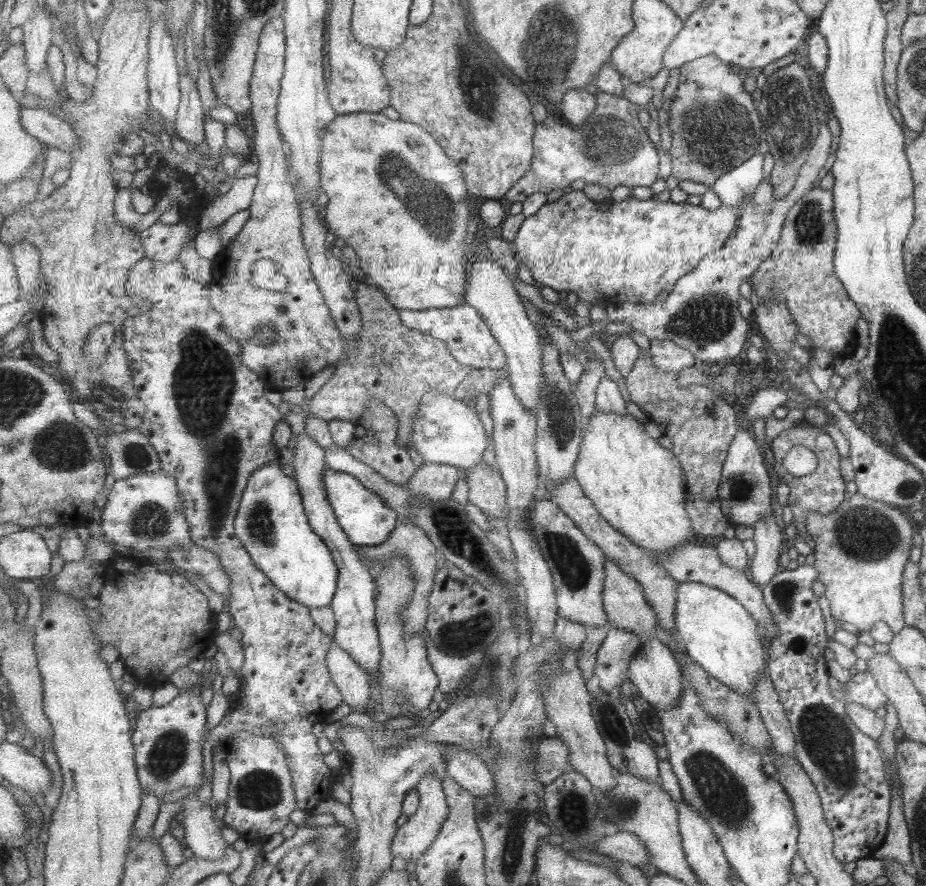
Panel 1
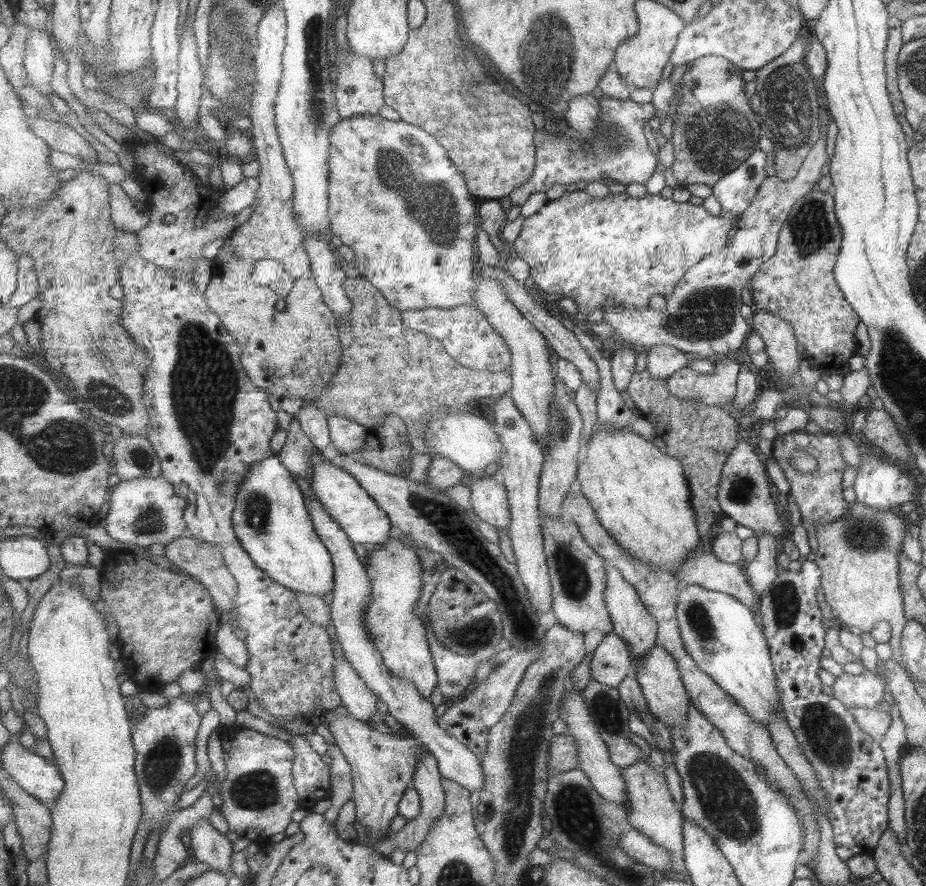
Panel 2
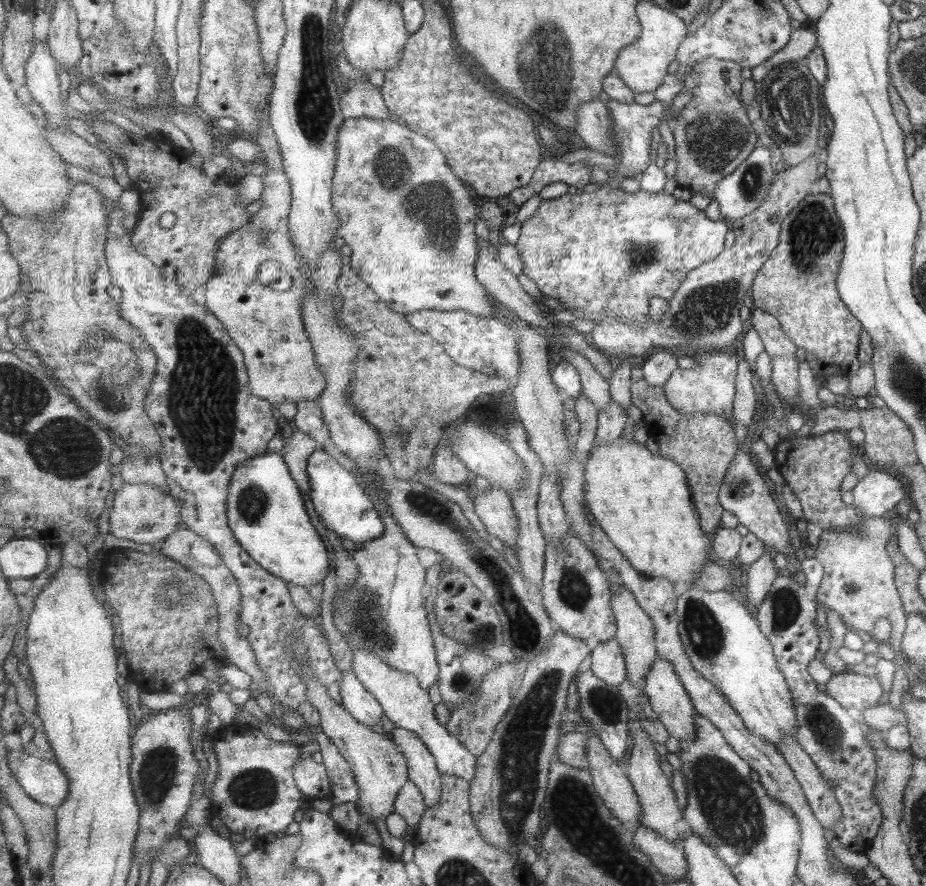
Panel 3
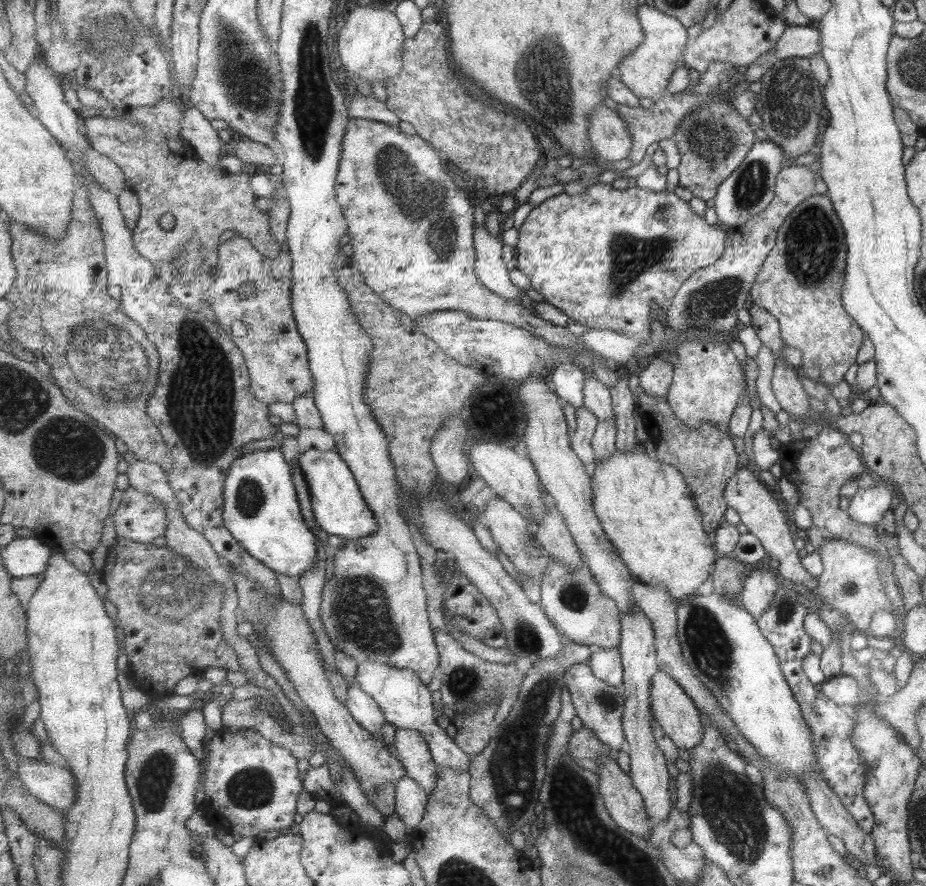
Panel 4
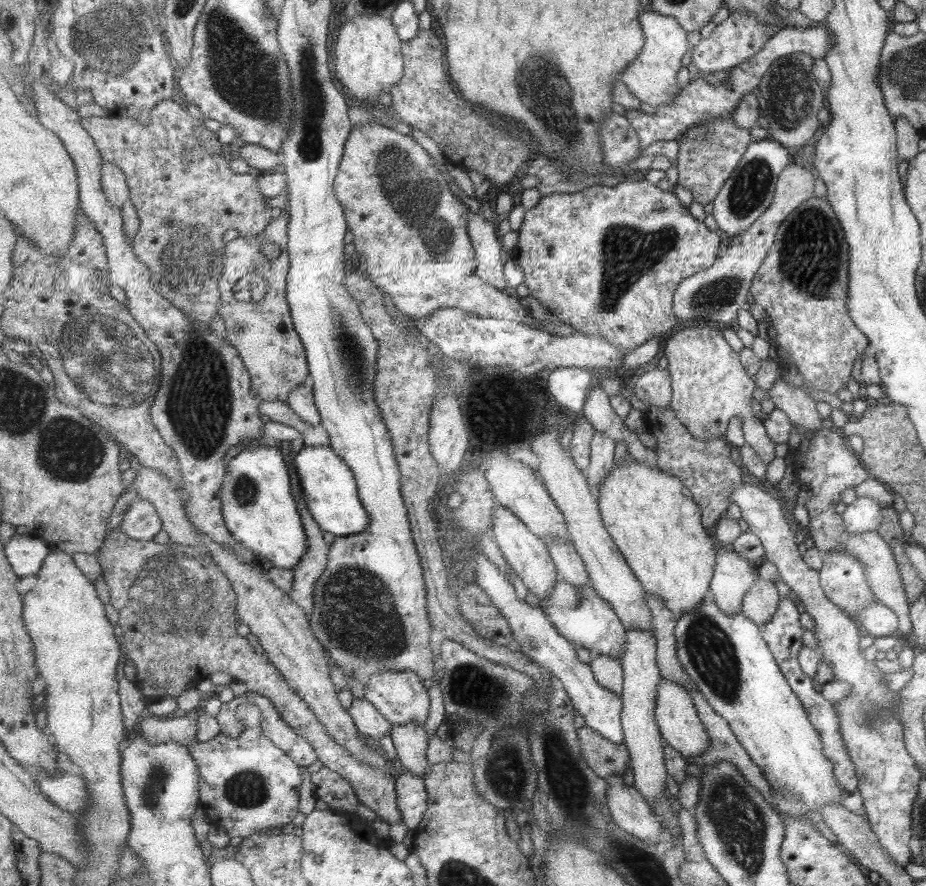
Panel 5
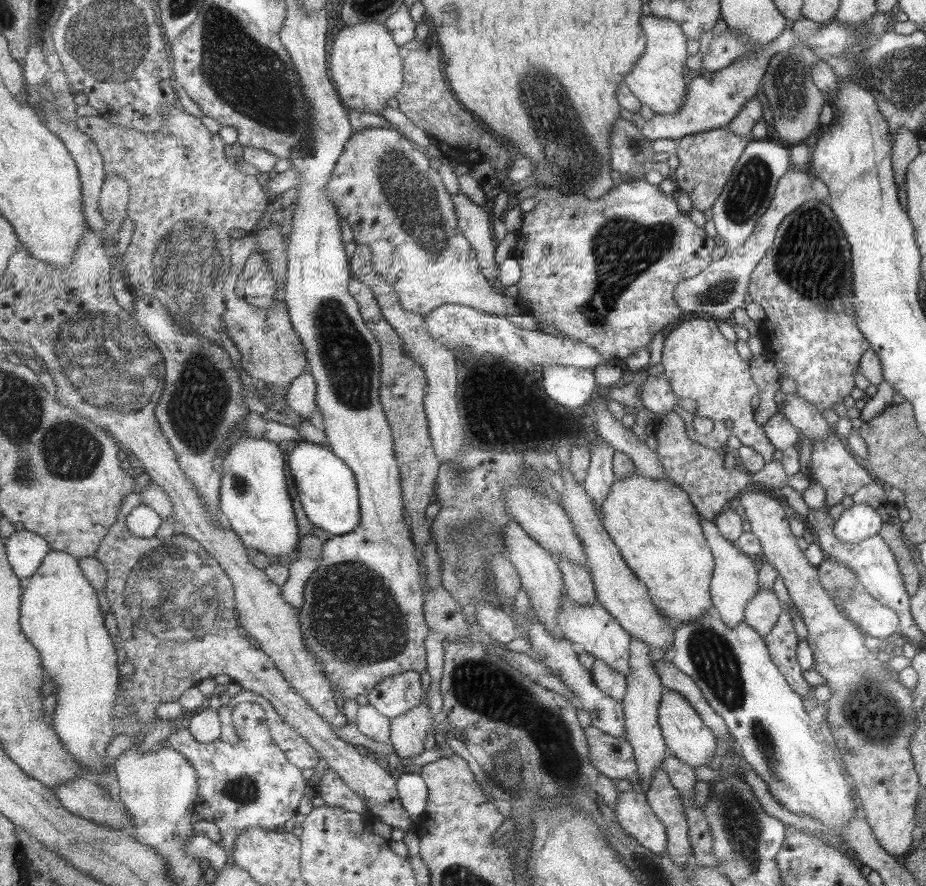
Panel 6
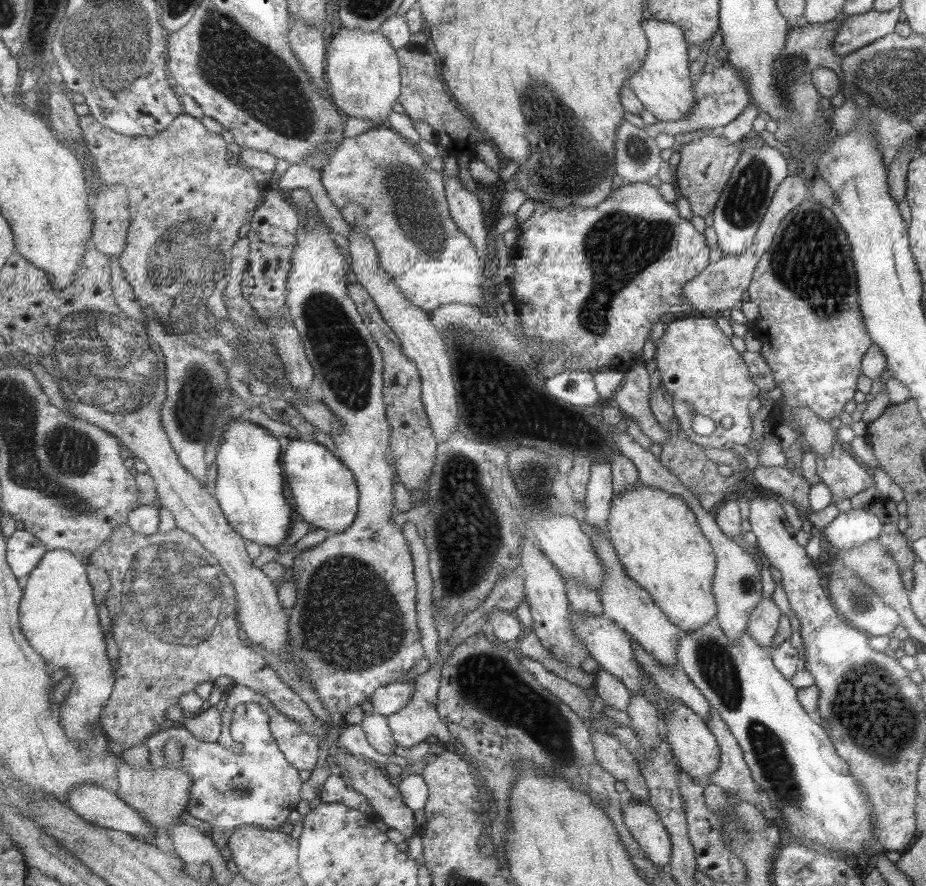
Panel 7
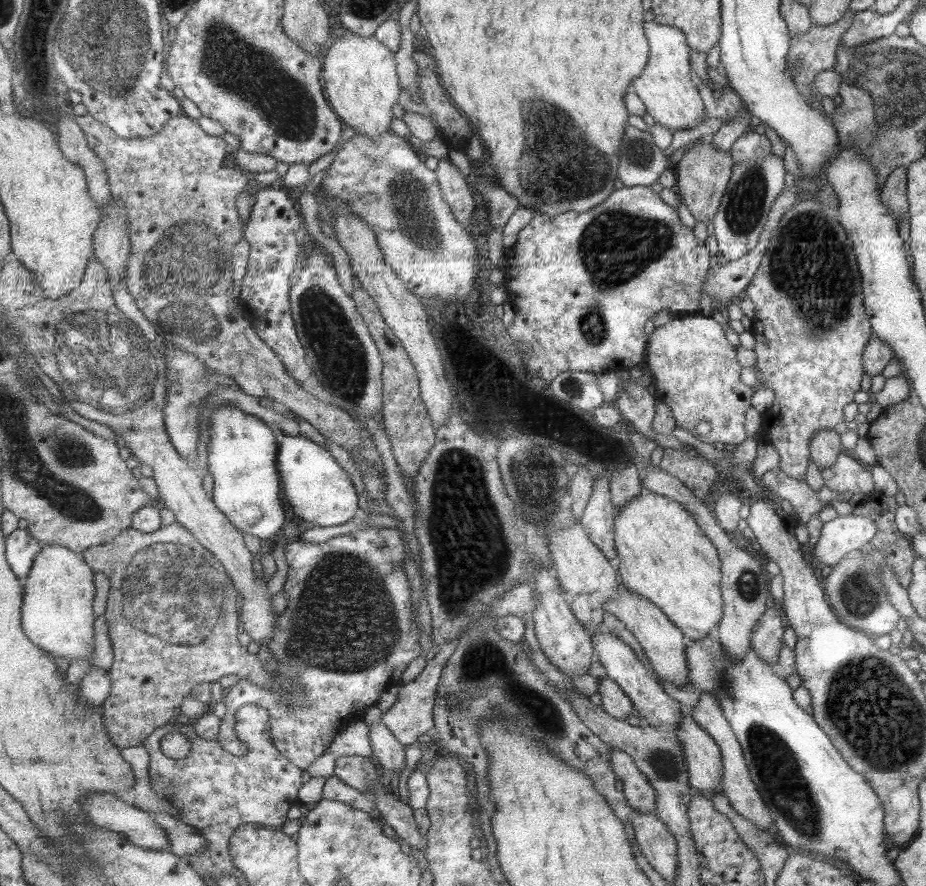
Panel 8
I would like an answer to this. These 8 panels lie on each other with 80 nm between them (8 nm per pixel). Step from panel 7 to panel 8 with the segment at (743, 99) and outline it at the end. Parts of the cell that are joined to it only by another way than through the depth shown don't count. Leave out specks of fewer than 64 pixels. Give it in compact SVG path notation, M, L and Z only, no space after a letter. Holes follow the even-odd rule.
M700 83L700 86L698 86L700 96L704 100L705 108L708 112L706 117L717 117L721 118L721 120L729 121L729 118L733 118L739 109L744 108L744 104L728 85L722 88L723 93L720 98L713 98L715 87L715 85L708 87L703 85L703 83Z

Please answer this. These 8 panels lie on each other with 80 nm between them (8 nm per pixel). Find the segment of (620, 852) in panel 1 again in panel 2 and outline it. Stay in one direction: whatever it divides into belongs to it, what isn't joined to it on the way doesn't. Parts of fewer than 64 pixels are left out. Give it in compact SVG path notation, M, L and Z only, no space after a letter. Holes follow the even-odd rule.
M635 828L622 836L620 845L641 864L653 870L669 870L672 860L670 852L649 840L641 830Z

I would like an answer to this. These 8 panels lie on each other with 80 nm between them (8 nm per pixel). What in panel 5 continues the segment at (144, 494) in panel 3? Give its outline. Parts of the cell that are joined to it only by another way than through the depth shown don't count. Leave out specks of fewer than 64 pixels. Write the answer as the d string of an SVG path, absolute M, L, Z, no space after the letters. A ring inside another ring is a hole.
M137 497L123 513L120 526L131 538L152 541L164 530L164 521L152 501Z

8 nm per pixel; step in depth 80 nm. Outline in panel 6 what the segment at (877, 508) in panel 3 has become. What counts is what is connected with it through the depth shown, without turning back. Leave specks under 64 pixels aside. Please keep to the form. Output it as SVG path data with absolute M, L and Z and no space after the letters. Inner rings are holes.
M853 503L834 521L832 533L843 544L855 544L879 534L882 525L883 520L875 509L865 503Z

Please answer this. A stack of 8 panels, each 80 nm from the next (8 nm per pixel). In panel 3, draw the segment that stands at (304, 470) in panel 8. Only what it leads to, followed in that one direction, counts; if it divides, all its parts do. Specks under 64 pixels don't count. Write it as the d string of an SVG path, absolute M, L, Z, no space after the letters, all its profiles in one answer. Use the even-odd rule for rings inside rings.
M317 448L308 458L308 466L312 490L310 496L316 514L325 528L330 528L342 538L356 544L374 541L384 535L384 519L376 509L376 504L364 491L355 472L345 470L333 456L321 448Z

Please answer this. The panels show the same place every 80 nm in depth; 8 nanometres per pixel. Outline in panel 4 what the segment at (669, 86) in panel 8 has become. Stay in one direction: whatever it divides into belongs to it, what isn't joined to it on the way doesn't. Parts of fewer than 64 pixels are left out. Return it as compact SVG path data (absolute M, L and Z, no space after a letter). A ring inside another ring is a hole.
M641 2L639 16L641 28L644 28L644 40L633 54L621 61L617 75L640 99L650 98L655 101L666 93L671 72L675 70L675 64L685 50L687 34L684 25L676 17L665 16L654 6Z

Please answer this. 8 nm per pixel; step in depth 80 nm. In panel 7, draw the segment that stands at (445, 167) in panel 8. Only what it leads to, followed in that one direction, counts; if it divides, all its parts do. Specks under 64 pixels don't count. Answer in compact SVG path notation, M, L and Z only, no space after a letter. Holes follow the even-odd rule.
M457 176L444 177L448 190L448 202L453 219L476 246L481 260L487 256L487 244L490 241L490 232L485 230L485 214L478 196L469 192Z

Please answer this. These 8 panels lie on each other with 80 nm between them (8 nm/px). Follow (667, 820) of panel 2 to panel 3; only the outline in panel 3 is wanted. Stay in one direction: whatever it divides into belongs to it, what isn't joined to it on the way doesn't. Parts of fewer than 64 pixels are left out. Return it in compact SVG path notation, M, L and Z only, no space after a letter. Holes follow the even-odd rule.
M632 715L630 716L630 737L632 750L626 771L641 800L641 824L675 844L679 840L679 832L676 831L675 824L682 816L680 806L676 804L675 790L669 783L669 779L663 775L659 766L659 756L645 730L641 728L641 722Z

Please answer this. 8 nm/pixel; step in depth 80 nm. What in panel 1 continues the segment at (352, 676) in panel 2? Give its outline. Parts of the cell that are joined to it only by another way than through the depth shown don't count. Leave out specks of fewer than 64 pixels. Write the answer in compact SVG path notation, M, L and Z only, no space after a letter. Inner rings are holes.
M332 646L328 652L328 668L333 682L341 690L344 697L345 709L360 713L370 713L371 686L369 674L363 666L357 665L355 659L340 646Z

